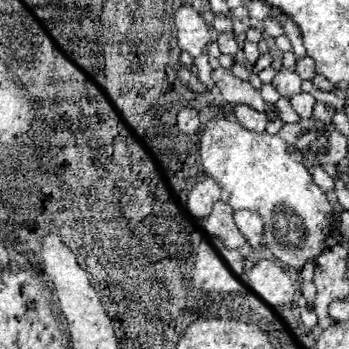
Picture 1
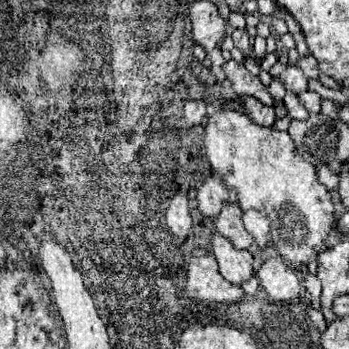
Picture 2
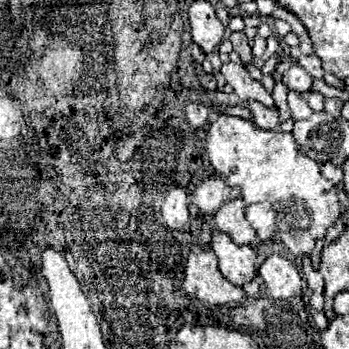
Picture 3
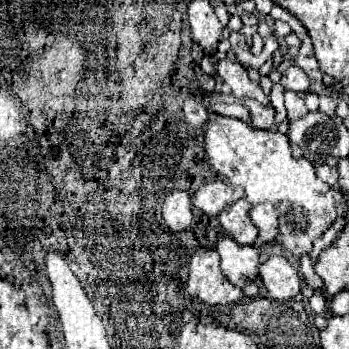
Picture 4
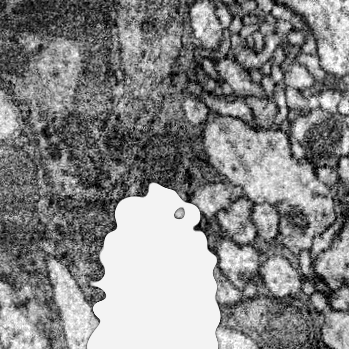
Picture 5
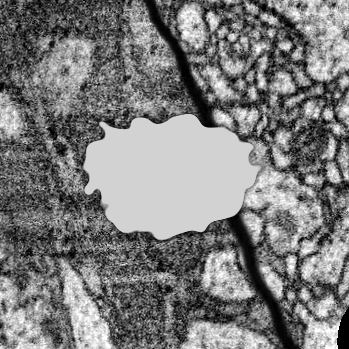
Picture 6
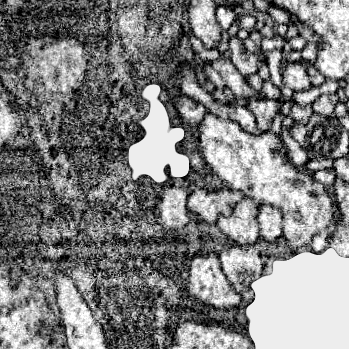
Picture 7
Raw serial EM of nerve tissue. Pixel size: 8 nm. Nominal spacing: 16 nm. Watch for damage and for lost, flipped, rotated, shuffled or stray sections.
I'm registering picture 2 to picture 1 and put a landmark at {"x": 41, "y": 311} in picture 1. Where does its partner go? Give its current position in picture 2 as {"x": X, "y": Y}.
{"x": 38, "y": 312}

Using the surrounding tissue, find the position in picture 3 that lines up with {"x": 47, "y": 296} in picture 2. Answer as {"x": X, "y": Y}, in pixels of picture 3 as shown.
{"x": 43, "y": 300}

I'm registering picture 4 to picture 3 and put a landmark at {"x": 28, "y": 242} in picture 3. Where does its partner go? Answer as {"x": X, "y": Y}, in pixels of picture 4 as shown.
{"x": 30, "y": 242}

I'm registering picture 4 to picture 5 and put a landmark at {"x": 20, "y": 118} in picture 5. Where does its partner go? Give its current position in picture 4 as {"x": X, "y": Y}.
{"x": 21, "y": 119}

